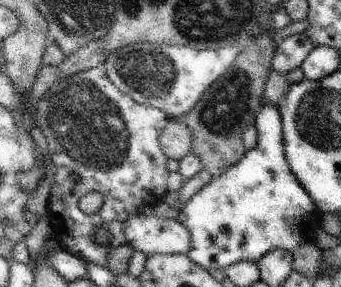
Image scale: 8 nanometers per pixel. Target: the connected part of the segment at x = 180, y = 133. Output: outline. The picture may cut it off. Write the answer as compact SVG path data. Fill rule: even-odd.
M169 121L159 136L159 144L167 159L181 161L192 152L194 138L183 123Z

